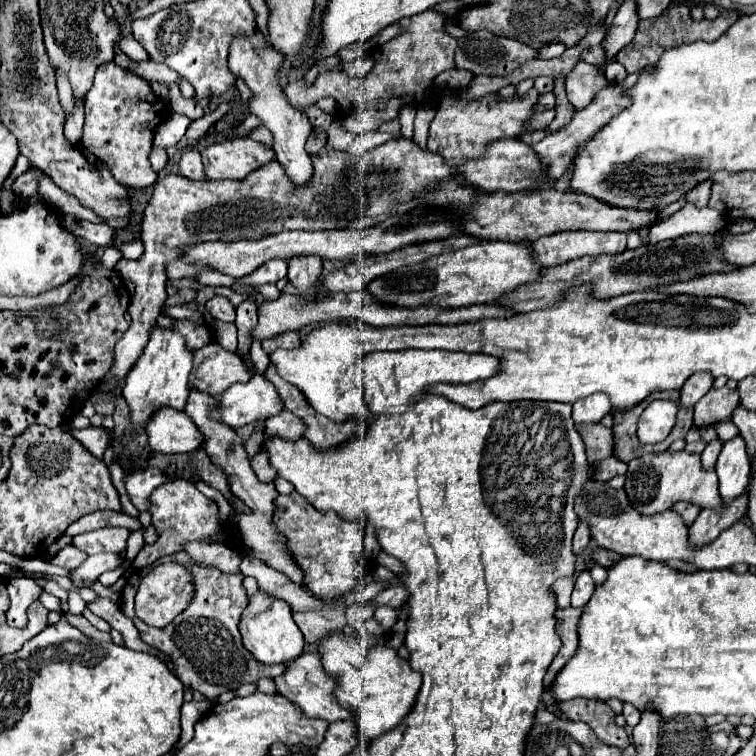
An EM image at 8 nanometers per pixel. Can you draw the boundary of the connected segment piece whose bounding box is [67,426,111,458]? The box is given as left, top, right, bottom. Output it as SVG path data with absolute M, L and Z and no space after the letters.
M69 428L67 430L73 438L77 438L79 444L83 444L95 458L103 458L103 452L109 448L111 444L111 438L107 436L107 432L103 428L83 428L83 430L75 430L75 428Z

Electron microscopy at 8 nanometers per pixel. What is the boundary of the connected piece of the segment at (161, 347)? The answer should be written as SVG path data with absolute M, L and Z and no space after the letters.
M155 326L149 344L145 346L139 362L127 374L123 384L123 398L129 404L131 430L143 430L147 420L163 406L169 406L173 410L185 408L189 394L187 378L191 374L191 368L193 368L193 358L191 352L185 348L185 340L181 338L181 334Z

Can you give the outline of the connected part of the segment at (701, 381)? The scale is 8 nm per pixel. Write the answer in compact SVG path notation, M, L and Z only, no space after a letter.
M693 374L691 378L687 378L681 390L681 404L683 406L697 404L697 400L703 398L711 390L713 380L715 378L711 378L711 374Z

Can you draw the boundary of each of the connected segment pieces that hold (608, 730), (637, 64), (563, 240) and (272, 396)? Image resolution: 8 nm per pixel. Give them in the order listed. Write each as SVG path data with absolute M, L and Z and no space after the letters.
M575 698L567 702L559 702L559 708L569 720L587 722L591 730L607 744L613 744L621 750L625 750L631 744L625 728L615 724L615 712L605 702Z
M681 2L673 4L661 16L639 22L639 28L637 28L637 34L635 34L633 42L617 54L617 62L621 62L629 74L641 72L645 66L657 62L661 58L661 54L669 48L677 48L681 44L689 44L689 42L695 42L695 40L715 40L715 38L719 38L737 18L739 18L737 10L721 10L721 14L715 20L695 22L689 16L689 6L687 4L681 4Z
M559 232L529 242L539 266L557 266L581 256L621 254L627 248L627 234L619 232Z
M255 374L247 384L233 384L221 394L221 398L215 398L211 420L239 428L263 422L281 410L283 402L279 400L275 386L267 378Z

